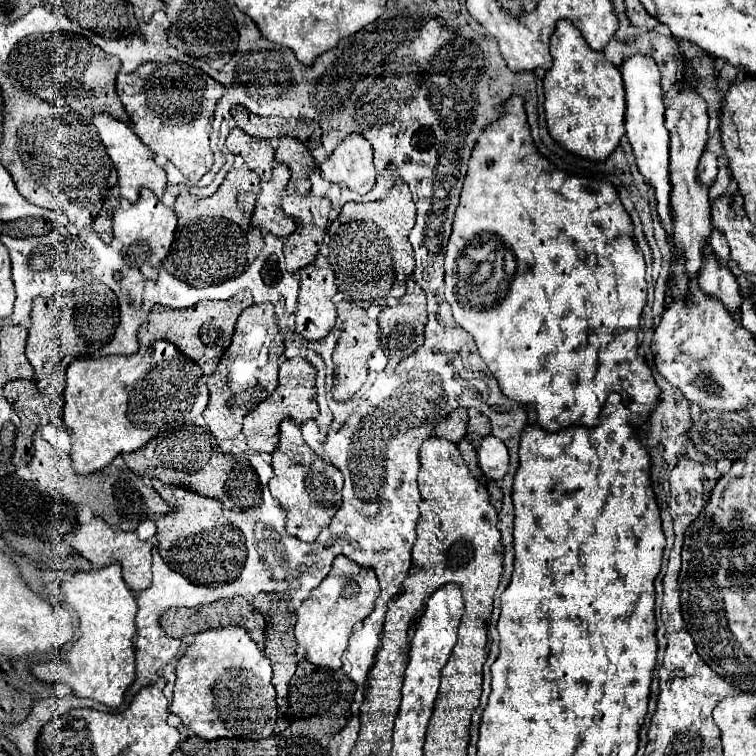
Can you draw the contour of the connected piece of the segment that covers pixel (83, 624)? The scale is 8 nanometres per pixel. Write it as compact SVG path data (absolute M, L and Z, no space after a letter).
M107 565L93 571L77 571L67 581L59 581L59 591L79 615L79 639L63 647L59 657L53 661L37 661L31 665L31 673L43 681L63 681L73 687L79 697L91 697L107 707L119 707L123 693L135 679L135 597L121 577L121 567Z

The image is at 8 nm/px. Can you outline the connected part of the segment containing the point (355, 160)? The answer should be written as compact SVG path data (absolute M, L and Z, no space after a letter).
M359 133L347 135L331 157L319 167L321 177L331 183L343 183L355 193L367 193L375 183L373 149Z

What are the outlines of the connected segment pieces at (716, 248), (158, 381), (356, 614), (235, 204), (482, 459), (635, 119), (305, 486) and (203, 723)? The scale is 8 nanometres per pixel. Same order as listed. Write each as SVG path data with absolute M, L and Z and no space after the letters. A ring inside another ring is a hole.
M713 229L713 231L711 231L711 239L709 239L709 243L711 243L713 255L717 257L719 265L721 265L721 267L727 267L731 255L729 255L729 247L727 247L727 241L723 239L723 235L719 235L719 231Z
M155 341L151 347L141 347L133 355L107 355L99 359L77 359L67 367L65 389L65 429L71 437L71 461L77 473L95 473L109 465L119 453L141 449L157 433L195 423L207 407L207 377L199 377L199 367L187 359L175 345Z
M337 555L333 561L331 573L321 581L319 587L297 609L295 635L299 645L307 651L307 661L319 667L339 669L341 655L347 649L347 639L357 621L363 621L371 611L379 595L379 583L371 567L359 567L355 561L345 555ZM343 605L343 607L341 607Z
M227 175L211 197L179 193L175 201L179 225L163 267L193 287L217 285L237 277L263 249L263 233L251 223L253 207L255 191L251 191L251 177Z
M487 435L479 447L479 465L483 473L495 481L501 481L509 469L509 451L505 443L493 435Z
M643 53L627 57L619 71L625 81L625 129L627 139L633 145L633 153L637 159L639 171L645 175L647 183L653 185L655 197L657 197L657 211L663 221L663 227L667 235L671 237L671 211L669 211L669 135L665 129L665 103L663 103L663 89L661 89L661 71L653 57L647 57Z
M285 419L279 427L279 443L273 451L275 477L269 481L271 495L287 511L287 531L301 541L315 541L319 531L327 527L341 507L343 475L331 463L325 463L301 437L293 419Z
M221 627L197 633L195 643L187 647L177 663L177 679L169 709L179 715L191 733L207 741L219 737L265 739L273 729L265 729L263 723L273 723L275 727L277 719L271 663L267 663L267 657L259 657L255 641L243 627Z

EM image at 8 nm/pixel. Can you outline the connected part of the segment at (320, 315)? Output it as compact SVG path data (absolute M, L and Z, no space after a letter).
M301 299L297 305L297 317L295 317L295 331L301 333L301 337L309 341L323 339L333 327L335 327L335 305L327 301L313 299Z

